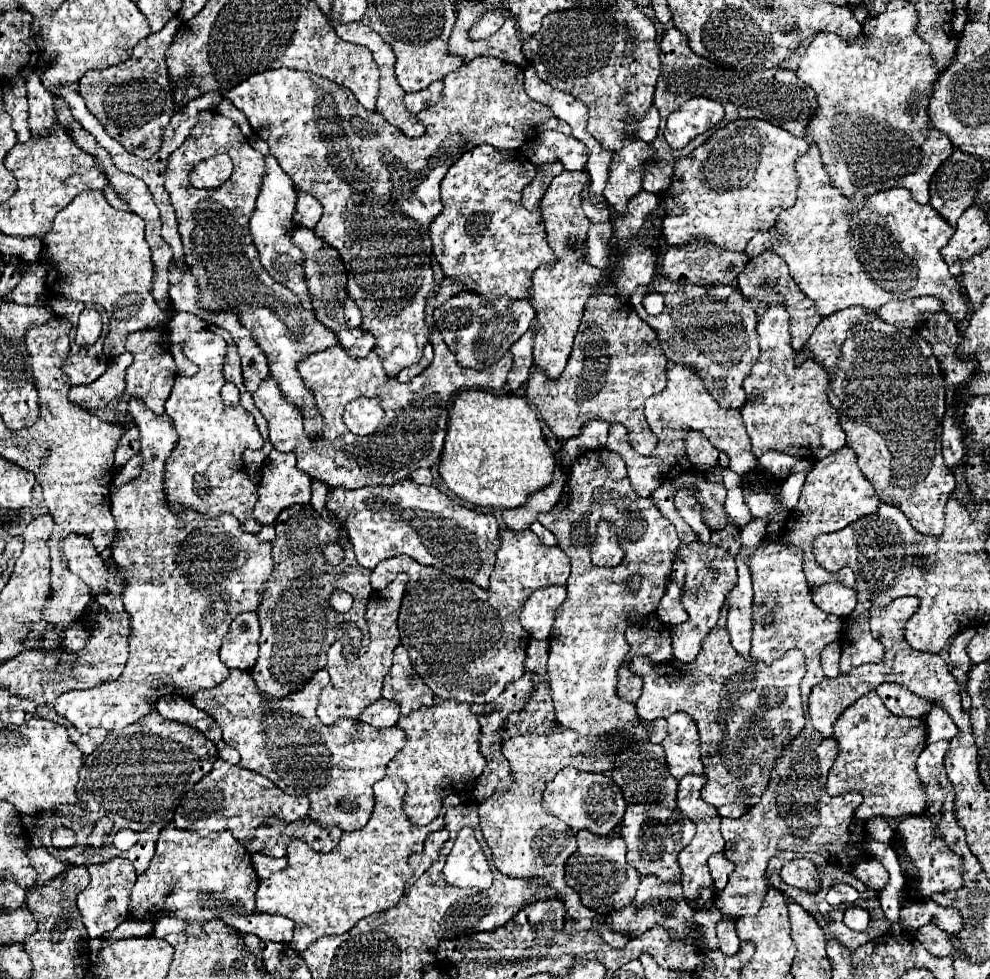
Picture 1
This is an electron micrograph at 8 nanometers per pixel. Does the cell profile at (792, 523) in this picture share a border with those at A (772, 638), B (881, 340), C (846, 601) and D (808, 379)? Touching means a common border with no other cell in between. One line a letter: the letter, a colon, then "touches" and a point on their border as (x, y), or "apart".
A: touches (802, 559)
B: touches (862, 473)
C: touches (833, 581)
D: touches (830, 453)

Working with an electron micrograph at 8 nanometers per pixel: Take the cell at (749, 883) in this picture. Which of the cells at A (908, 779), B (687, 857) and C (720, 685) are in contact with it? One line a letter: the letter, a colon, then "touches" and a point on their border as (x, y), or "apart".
A: touches (845, 792)
B: touches (721, 834)
C: touches (774, 767)

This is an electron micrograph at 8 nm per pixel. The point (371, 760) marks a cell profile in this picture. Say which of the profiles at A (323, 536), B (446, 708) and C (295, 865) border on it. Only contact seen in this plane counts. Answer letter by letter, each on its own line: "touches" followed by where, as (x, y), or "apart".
A: touches (288, 693)
B: touches (400, 749)
C: touches (373, 807)

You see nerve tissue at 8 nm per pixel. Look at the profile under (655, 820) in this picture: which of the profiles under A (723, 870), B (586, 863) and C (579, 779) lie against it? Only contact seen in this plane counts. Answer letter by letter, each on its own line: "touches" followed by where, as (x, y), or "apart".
A: apart
B: touches (626, 857)
C: touches (624, 813)

